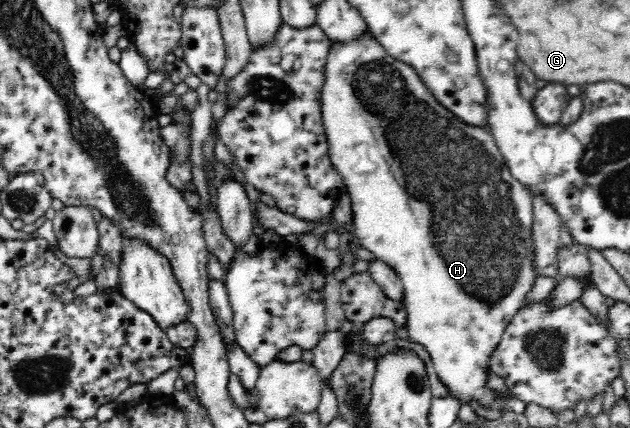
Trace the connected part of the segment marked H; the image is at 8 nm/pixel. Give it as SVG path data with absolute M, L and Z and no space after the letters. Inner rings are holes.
M372 34L360 35L350 42L331 44L330 56L326 58L326 82L323 83L320 102L326 140L330 145L330 158L334 168L342 175L346 192L350 195L352 211L354 211L352 222L359 242L363 248L374 253L378 261L385 262L395 273L398 273L399 280L403 284L402 303L407 312L406 329L410 341L421 344L428 350L436 374L440 376L442 382L448 384L448 388L454 390L454 394L458 394L458 398L472 398L476 388L484 386L484 372L486 366L490 366L490 354L500 344L502 334L505 334L508 323L518 312L522 299L532 288L537 275L533 270L533 238L531 237L533 195L530 194L528 187L522 186L522 183L510 174L505 158L488 129L467 125L466 122L458 119L454 113L438 102L413 66L392 58ZM362 148L386 150L386 152L362 152Z

